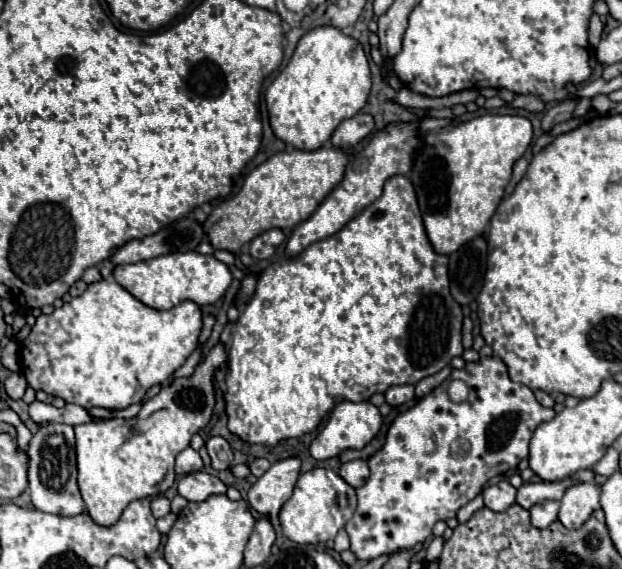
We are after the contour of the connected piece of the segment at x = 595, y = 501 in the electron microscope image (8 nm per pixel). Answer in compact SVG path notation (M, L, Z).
M575 484L567 488L561 498L559 520L565 528L579 528L599 508L599 488L589 484Z

